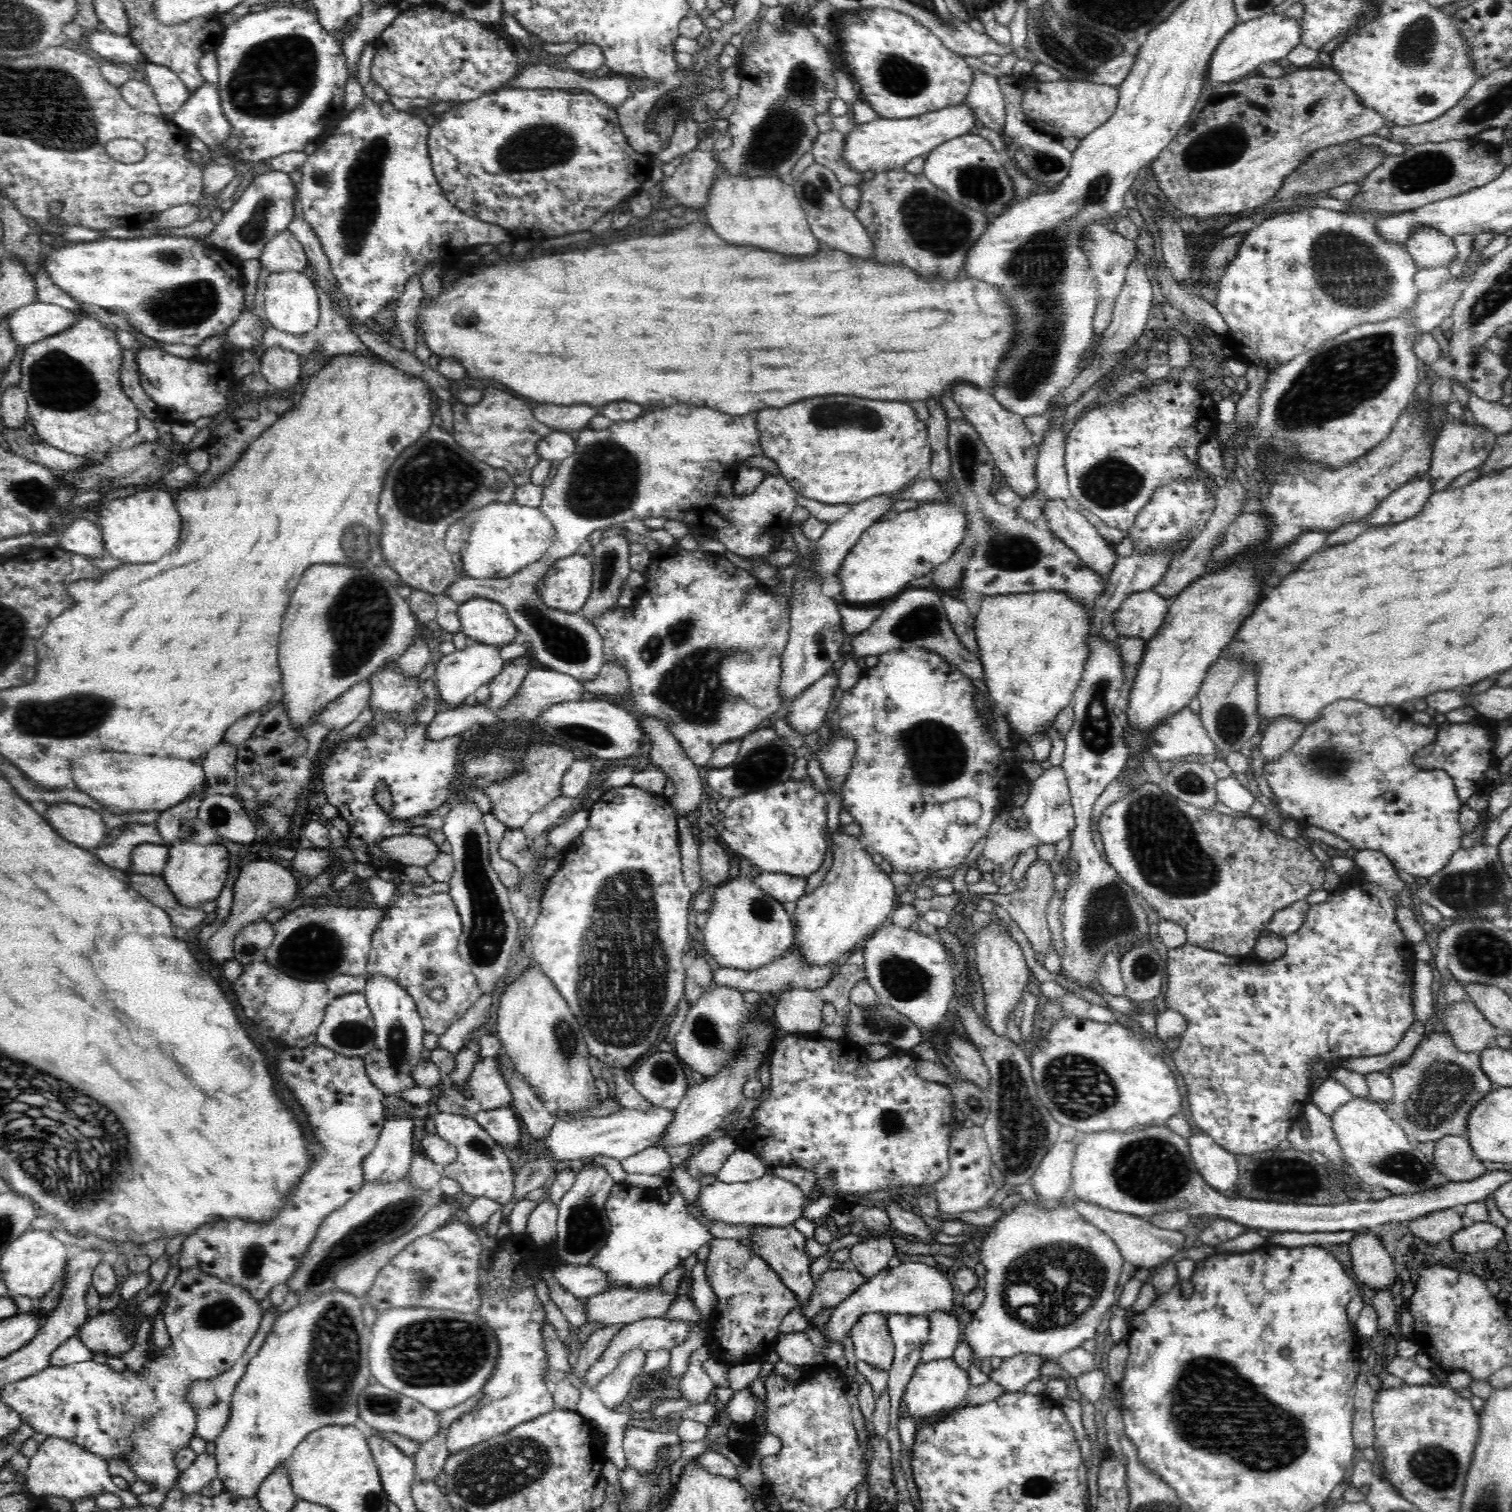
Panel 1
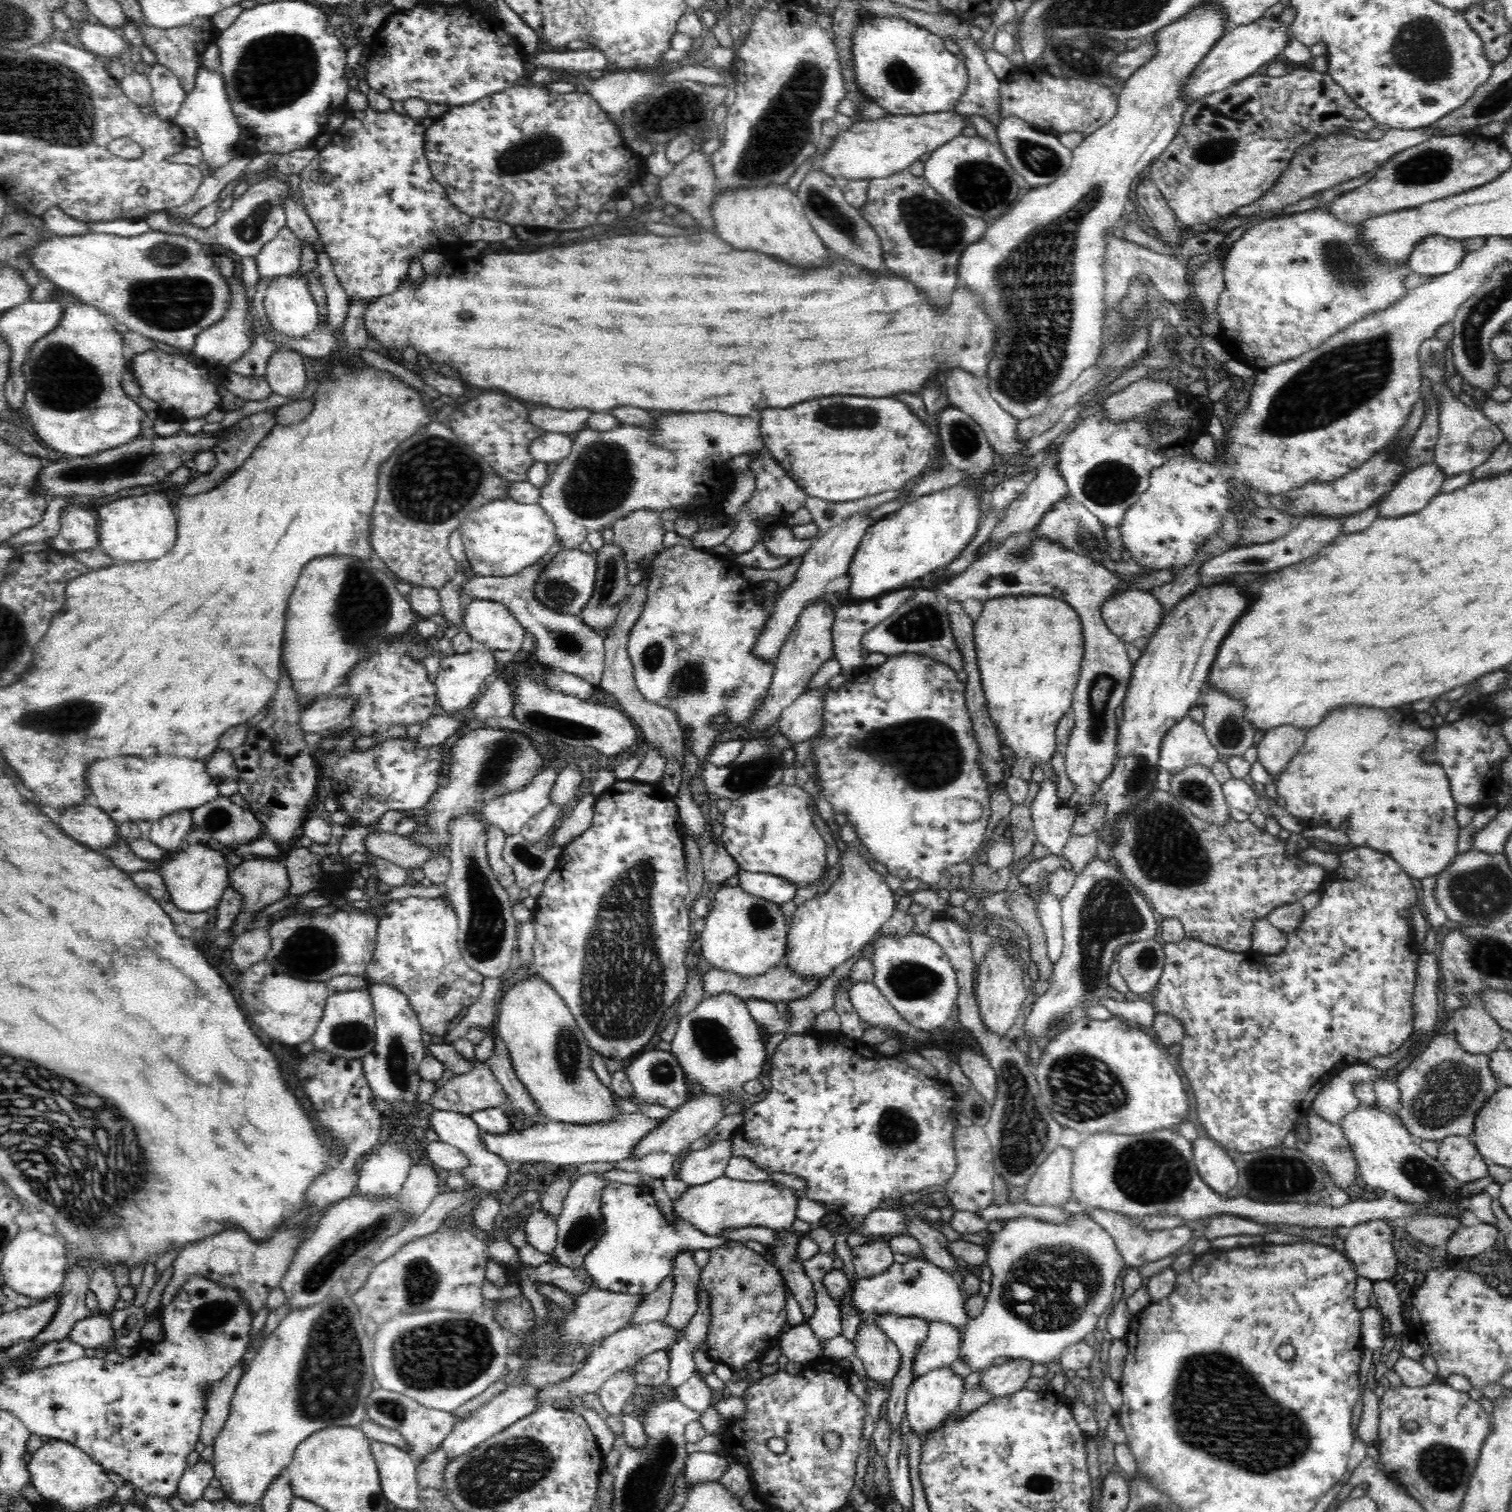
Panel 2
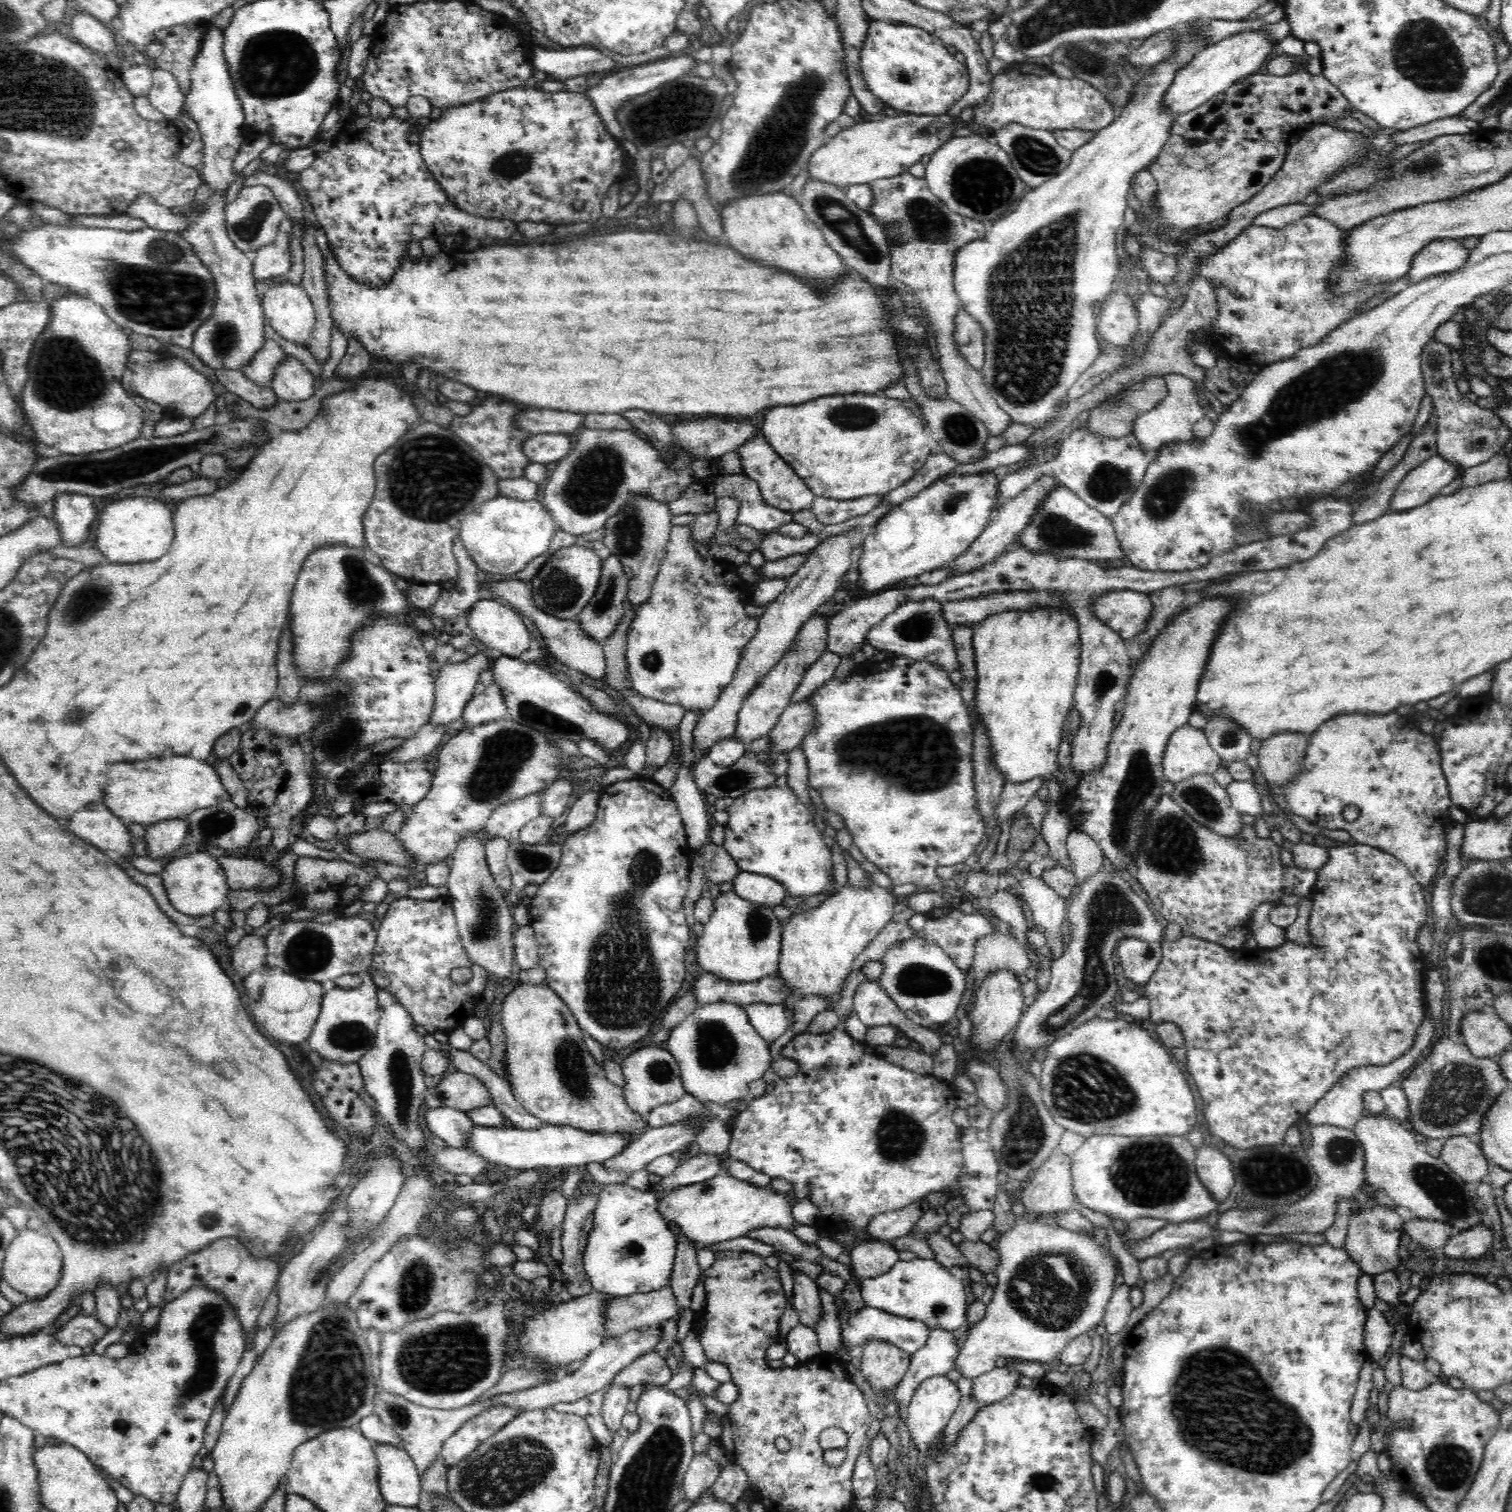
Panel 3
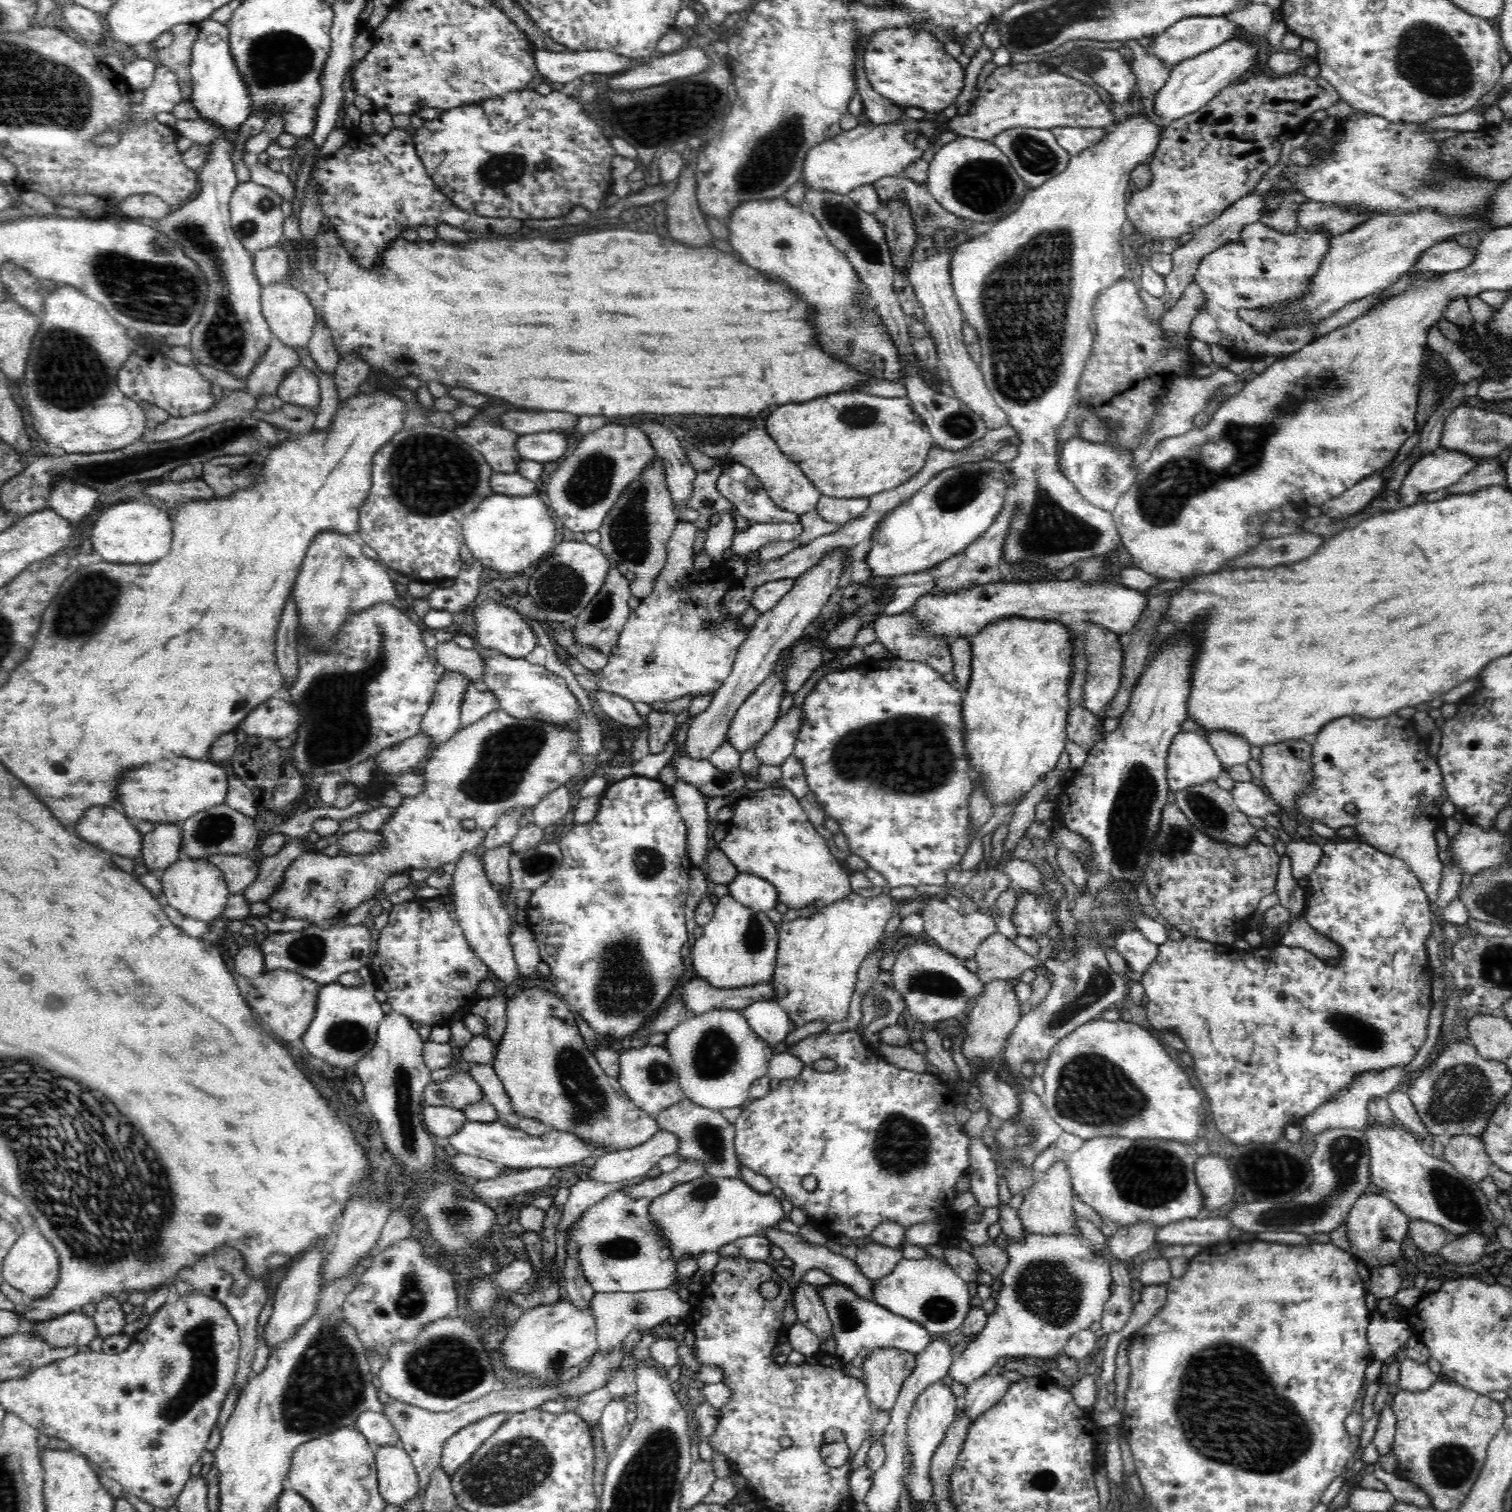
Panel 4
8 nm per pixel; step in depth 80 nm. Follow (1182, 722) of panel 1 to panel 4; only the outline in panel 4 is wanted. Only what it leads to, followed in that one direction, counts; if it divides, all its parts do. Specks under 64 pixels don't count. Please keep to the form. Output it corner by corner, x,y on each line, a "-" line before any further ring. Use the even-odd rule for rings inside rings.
1182,730
1174,736
1167,756
1170,791
1178,793
1189,786
1215,782
1225,770
1206,736

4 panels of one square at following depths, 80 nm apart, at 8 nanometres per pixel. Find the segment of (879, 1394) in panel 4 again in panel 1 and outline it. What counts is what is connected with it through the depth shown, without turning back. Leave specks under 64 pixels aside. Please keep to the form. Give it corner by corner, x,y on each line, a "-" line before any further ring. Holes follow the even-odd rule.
864,1314
849,1335
858,1360
889,1372
895,1357
895,1341
888,1331
888,1315

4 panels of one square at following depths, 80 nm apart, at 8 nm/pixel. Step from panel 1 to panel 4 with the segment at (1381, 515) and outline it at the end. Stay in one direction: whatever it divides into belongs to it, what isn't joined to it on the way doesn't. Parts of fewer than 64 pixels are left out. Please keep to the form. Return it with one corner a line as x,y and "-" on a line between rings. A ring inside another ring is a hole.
1440,446
1435,451
1423,455
1408,471
1408,474
1404,477
1402,486
1398,489
1400,501
1402,501
1403,506
1416,504
1419,502
1420,496
1438,489
1448,488
1448,486
1466,476
1470,470
1474,470
1476,466
1484,464
1488,460
1492,460
1492,457
1476,459
1468,455
1468,453
1460,454
1456,450
1448,450

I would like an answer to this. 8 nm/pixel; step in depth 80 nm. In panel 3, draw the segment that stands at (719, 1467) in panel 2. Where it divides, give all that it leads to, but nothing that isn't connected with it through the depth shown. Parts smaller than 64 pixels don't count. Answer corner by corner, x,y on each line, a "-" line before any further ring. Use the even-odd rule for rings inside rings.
695,1453
683,1478
684,1494
688,1500
698,1500
719,1477
718,1463
707,1453

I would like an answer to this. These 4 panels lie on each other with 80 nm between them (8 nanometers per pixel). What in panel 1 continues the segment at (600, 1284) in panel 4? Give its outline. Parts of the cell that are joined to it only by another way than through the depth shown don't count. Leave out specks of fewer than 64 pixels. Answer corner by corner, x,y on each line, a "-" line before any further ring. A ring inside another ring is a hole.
626,1181
615,1183
605,1202
606,1214
611,1224
609,1238
606,1246
600,1249
600,1254
590,1262
589,1266
596,1268
610,1279
610,1289
651,1290
658,1287
670,1270
681,1266
685,1261
692,1260
702,1246
709,1246
715,1238
707,1226
700,1224
698,1219
686,1210
686,1199
682,1197
682,1191
678,1190
678,1187
674,1188
674,1200
668,1201
668,1204
660,1204
660,1200
656,1202
648,1196
644,1196
644,1200
642,1196
636,1198
634,1190
638,1189
632,1188

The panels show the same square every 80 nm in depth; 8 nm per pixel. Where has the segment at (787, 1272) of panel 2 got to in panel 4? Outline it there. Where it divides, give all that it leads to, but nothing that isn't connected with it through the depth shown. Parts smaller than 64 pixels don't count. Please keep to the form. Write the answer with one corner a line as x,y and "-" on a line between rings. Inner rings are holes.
804,1282
797,1283
794,1295
797,1321
810,1329
821,1342
828,1340
833,1332
833,1326
818,1295
818,1288

